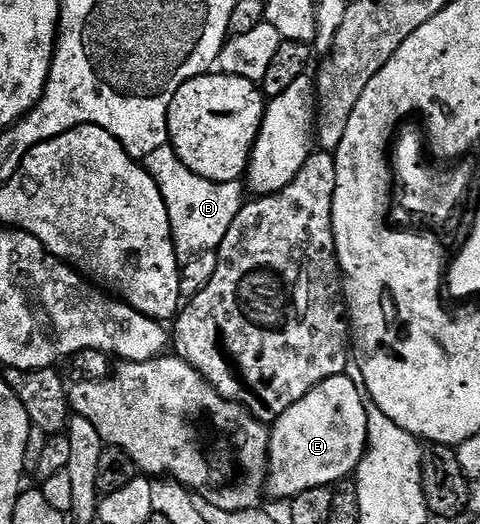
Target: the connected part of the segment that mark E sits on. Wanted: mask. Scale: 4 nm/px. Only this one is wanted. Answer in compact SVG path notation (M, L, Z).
M347 375L321 382L301 402L285 410L270 429L271 449L267 455L267 492L290 501L314 488L335 486L338 480L358 469L367 451L365 396Z

